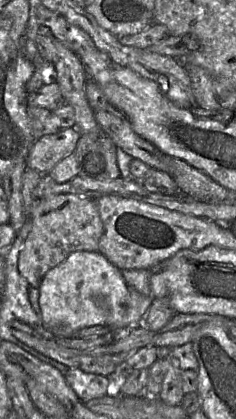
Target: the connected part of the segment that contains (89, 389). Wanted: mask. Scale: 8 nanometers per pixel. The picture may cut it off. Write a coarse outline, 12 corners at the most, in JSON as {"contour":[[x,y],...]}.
{"contour":[[69,368],[68,385],[84,403],[108,395],[110,376]]}

